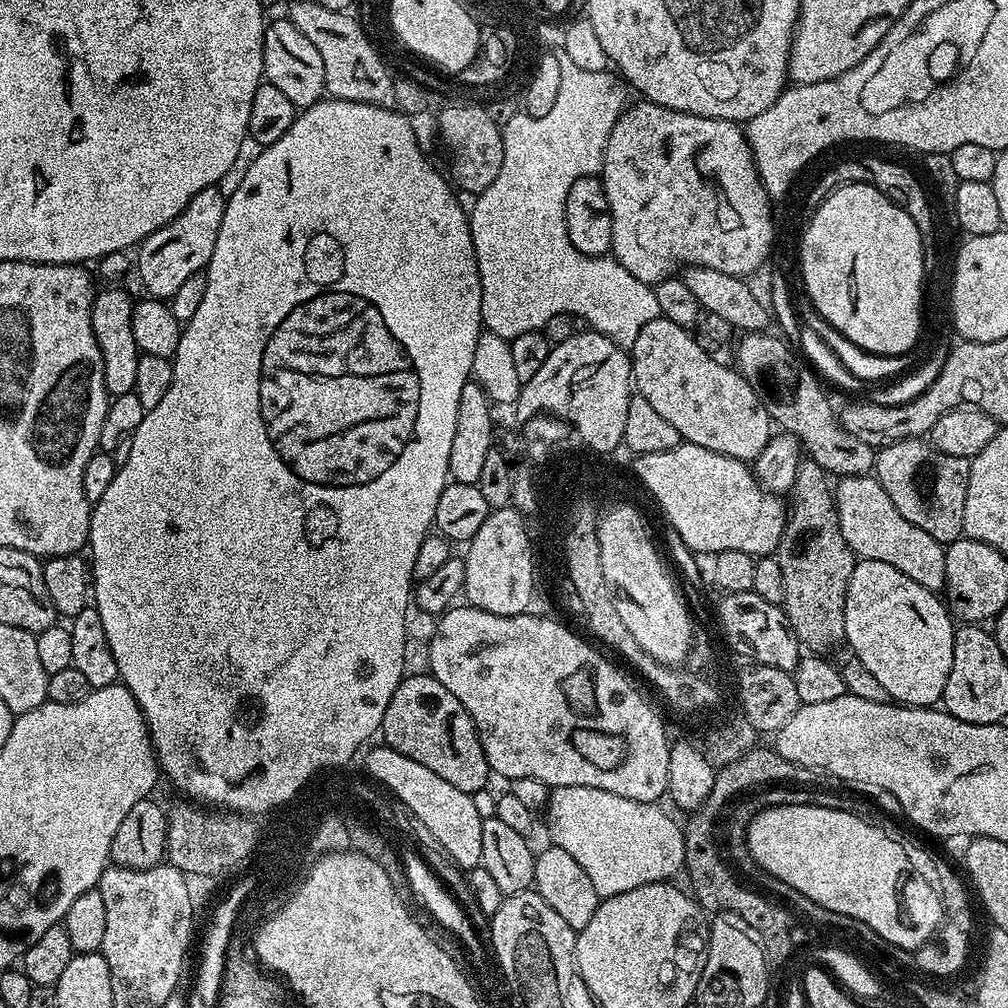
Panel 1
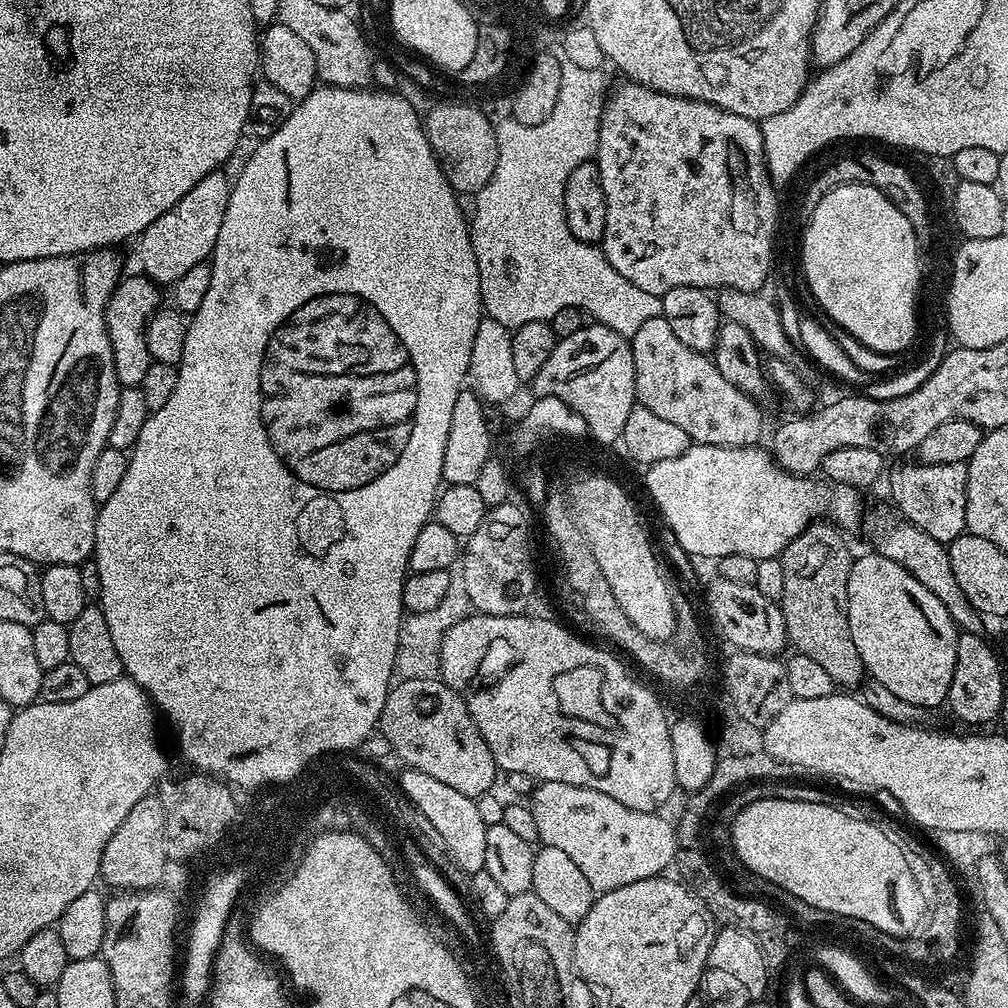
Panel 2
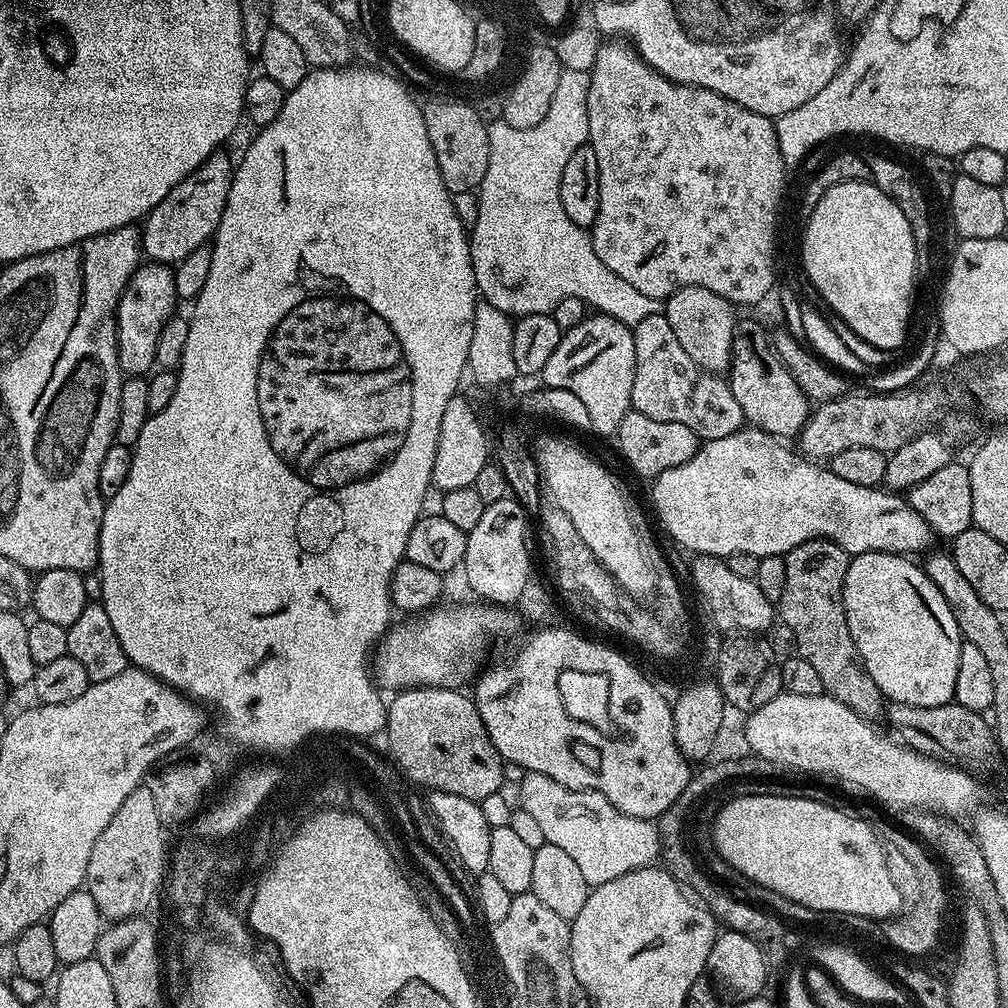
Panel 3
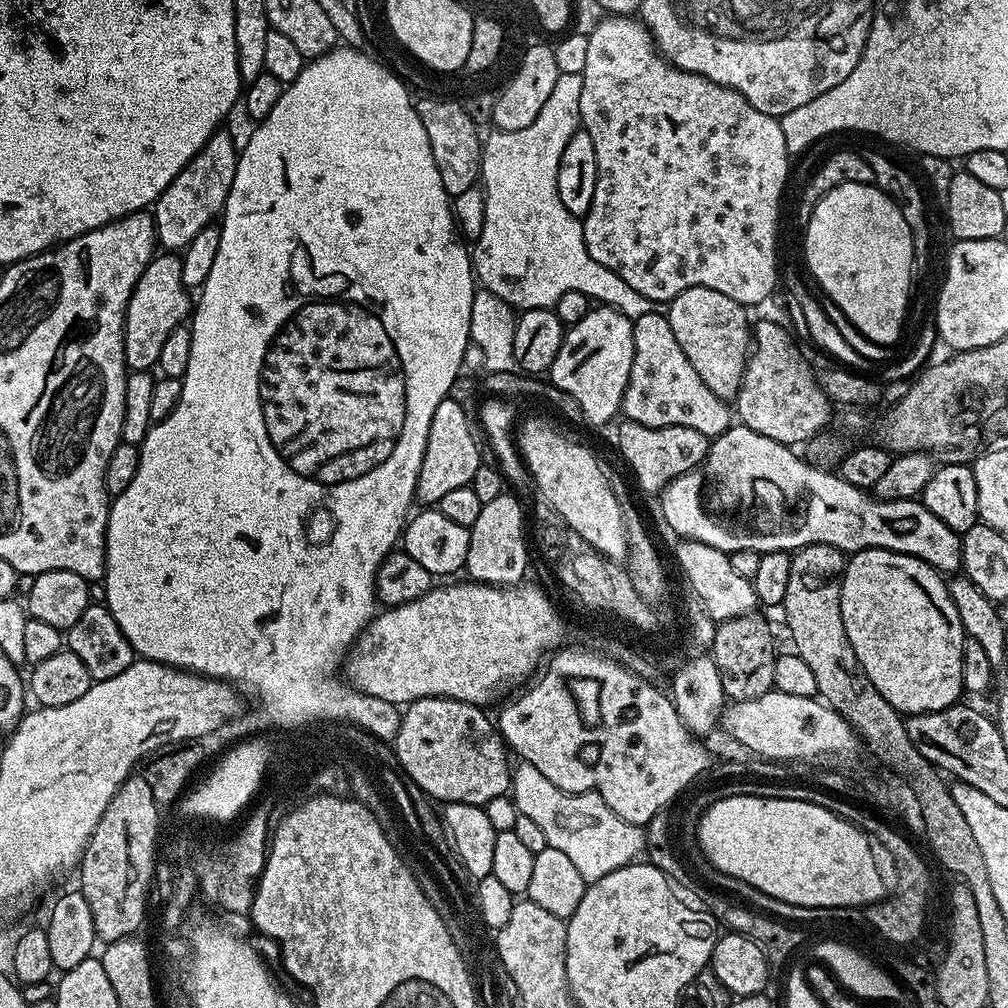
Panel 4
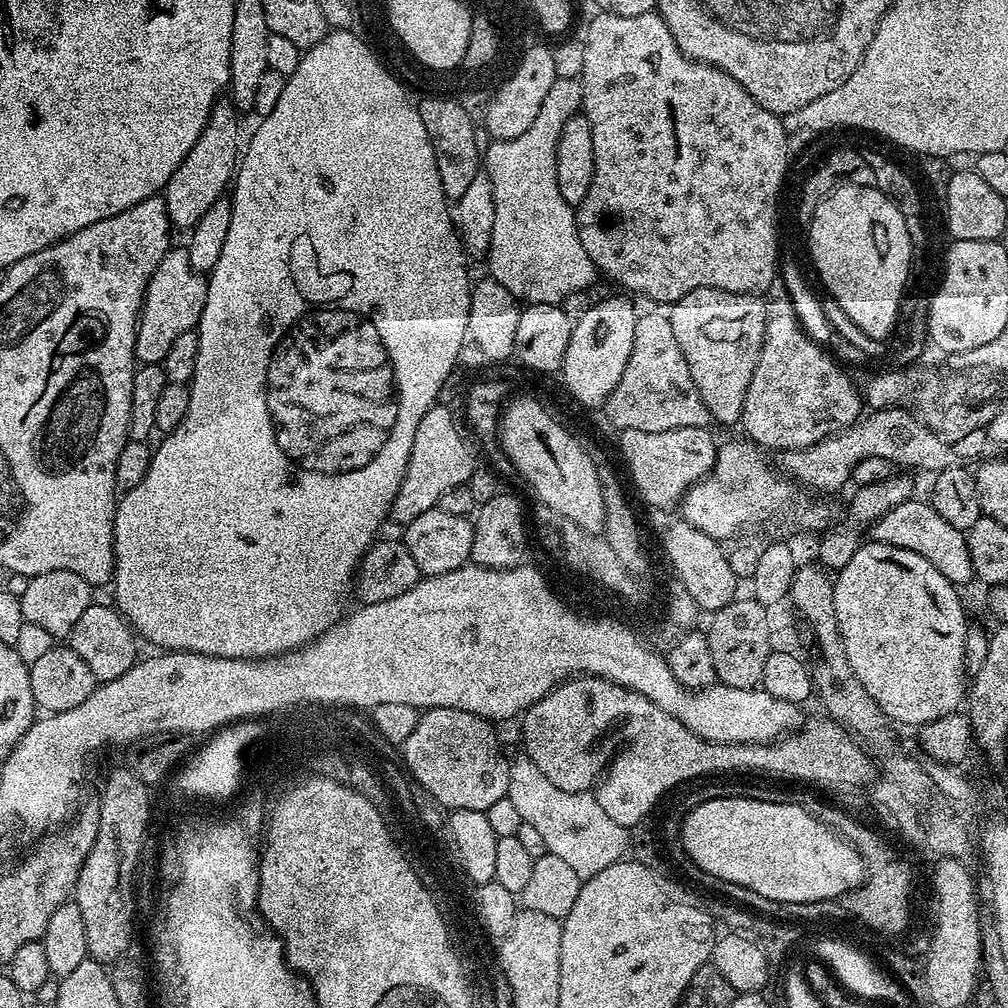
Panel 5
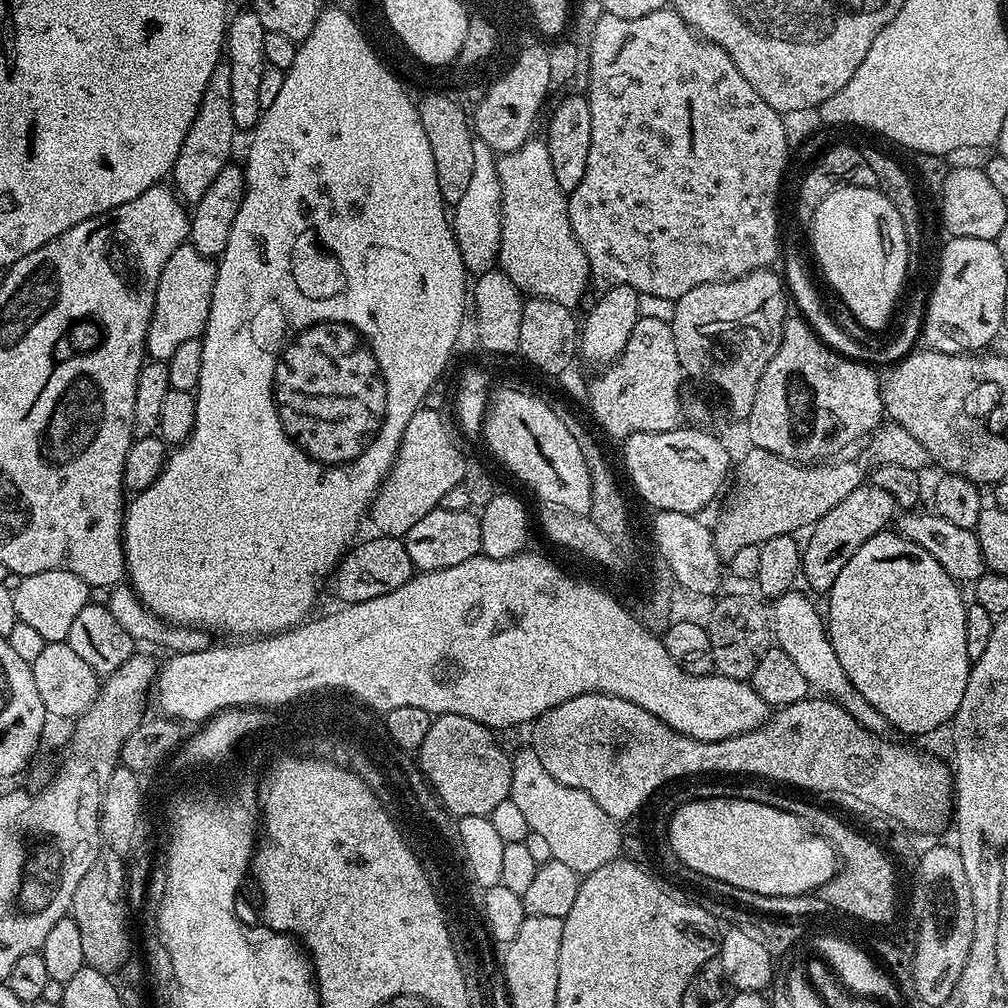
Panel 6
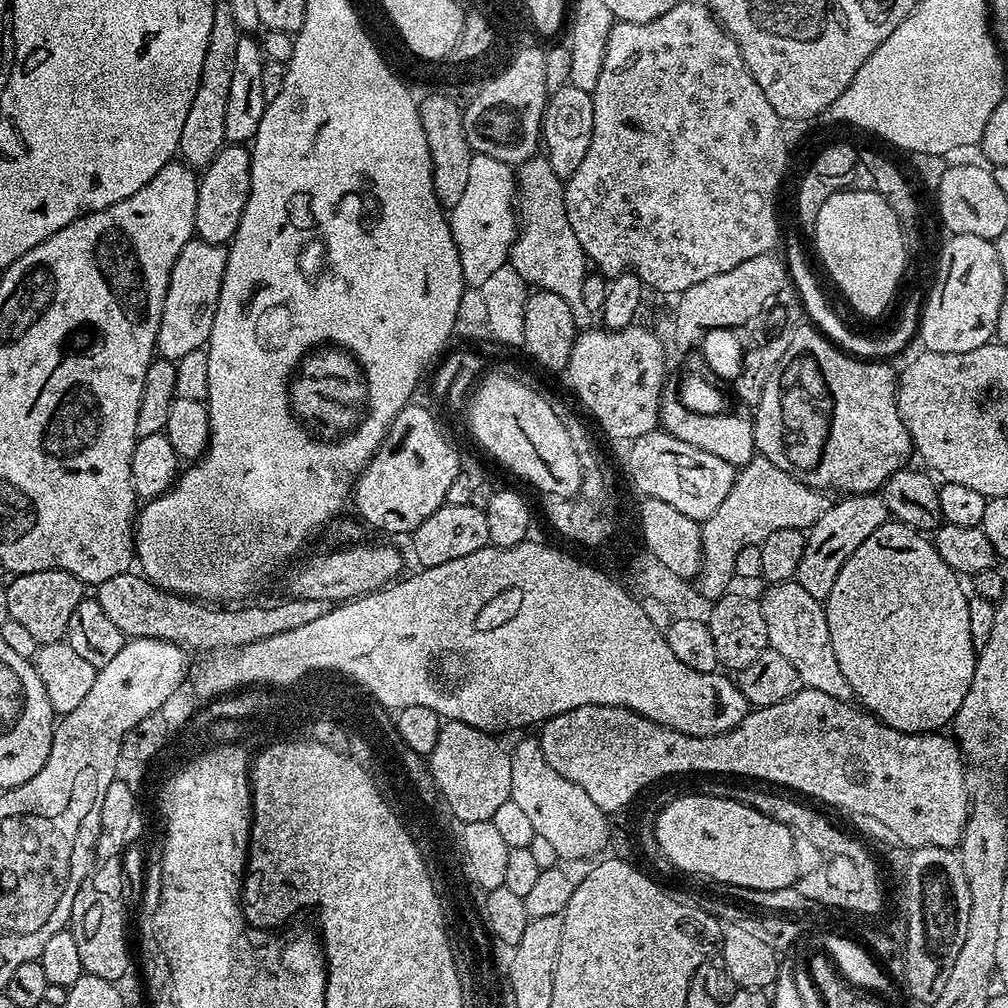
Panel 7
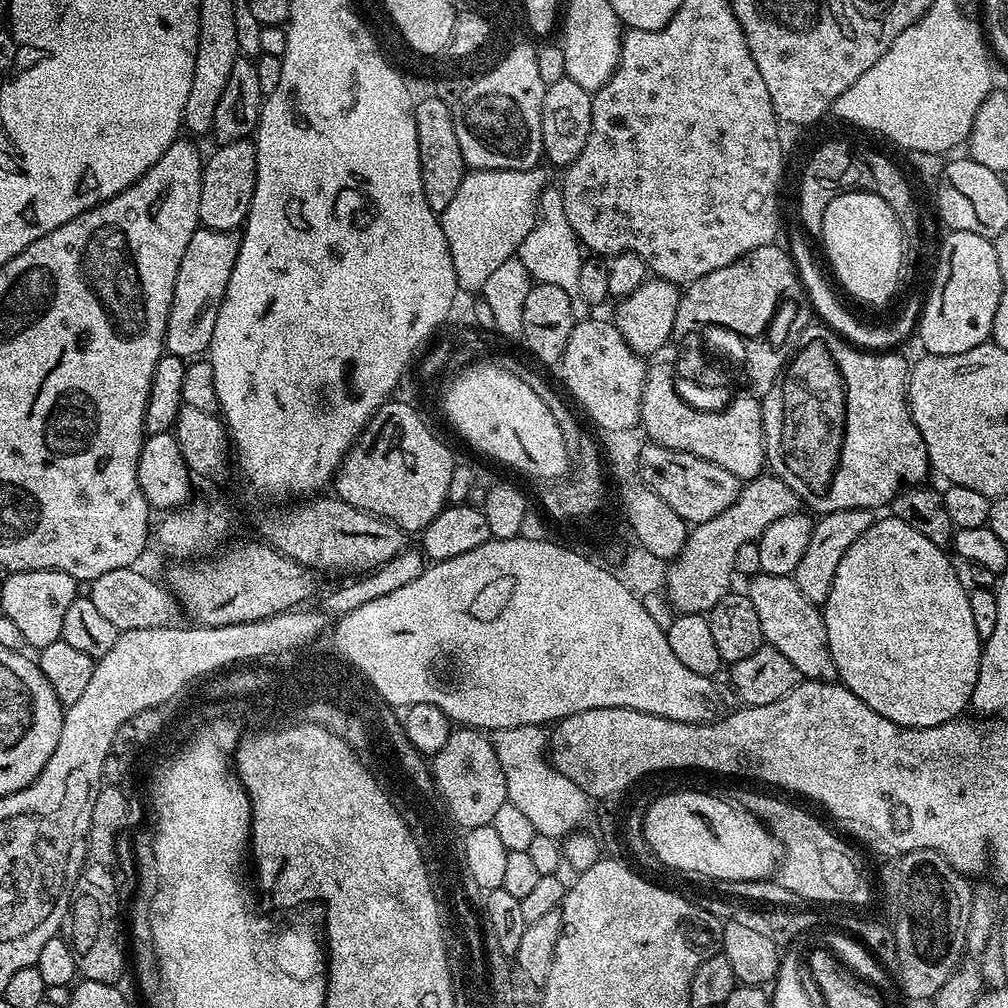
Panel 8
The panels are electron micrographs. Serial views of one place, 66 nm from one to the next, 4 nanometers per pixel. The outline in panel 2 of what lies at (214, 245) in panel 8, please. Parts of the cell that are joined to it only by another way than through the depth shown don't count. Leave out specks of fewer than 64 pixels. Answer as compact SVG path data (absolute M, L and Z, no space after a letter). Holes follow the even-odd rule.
M143 274L137 276L125 275L110 294L108 304L104 307L106 330L110 334L110 346L114 354L114 374L121 388L138 388L142 378L146 378L146 370L154 363L148 353L144 331L148 319L161 307L161 289L154 281Z

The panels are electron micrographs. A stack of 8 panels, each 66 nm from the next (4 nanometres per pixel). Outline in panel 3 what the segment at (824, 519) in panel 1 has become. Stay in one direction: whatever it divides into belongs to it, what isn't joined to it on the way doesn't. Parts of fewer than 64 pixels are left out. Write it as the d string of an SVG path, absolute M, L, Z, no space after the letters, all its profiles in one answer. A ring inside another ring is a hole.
M808 540L784 556L786 590L778 602L778 616L796 639L795 651L822 677L825 693L869 718L883 713L886 697L878 690L866 670L864 660L850 638L850 626L844 609L844 575L850 557L834 542Z

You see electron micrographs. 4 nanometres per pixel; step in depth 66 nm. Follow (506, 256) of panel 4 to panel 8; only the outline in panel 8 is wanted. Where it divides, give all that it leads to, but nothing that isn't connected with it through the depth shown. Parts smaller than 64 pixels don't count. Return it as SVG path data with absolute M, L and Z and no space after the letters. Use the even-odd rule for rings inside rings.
M548 186L541 194L539 215L536 224L530 230L526 238L521 242L518 258L522 266L532 275L533 281L558 286L570 294L570 306L572 314L577 318L589 315L589 301L582 298L578 286L578 270L582 259L582 245L579 238L574 234L570 226L570 218L566 218L566 206L564 205L564 194L559 187ZM581 252L581 253L580 253Z

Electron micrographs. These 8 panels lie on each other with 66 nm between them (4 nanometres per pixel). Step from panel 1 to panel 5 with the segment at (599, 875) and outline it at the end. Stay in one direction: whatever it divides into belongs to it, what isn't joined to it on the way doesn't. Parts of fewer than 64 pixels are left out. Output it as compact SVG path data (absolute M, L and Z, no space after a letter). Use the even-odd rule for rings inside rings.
M520 754L517 760L513 759L508 769L510 786L507 797L510 802L514 802L514 807L521 815L523 823L534 826L534 830L538 830L538 835L542 837L546 851L558 854L558 858L562 858L571 866L574 874L578 874L581 878L598 874L629 851L629 833L622 826L618 826L618 822L614 822L614 818L610 818L610 814L602 810L602 806L598 806L592 795L586 792L567 792L554 786L554 782L550 782L550 778L546 778L546 774L542 774L542 770L538 770L538 766L534 766L534 762L526 754Z

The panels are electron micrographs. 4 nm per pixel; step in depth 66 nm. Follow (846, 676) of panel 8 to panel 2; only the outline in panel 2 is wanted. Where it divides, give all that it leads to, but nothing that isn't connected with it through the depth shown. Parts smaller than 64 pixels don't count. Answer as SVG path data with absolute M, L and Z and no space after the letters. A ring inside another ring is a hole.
M879 554L872 556L857 555L852 562L848 579L848 621L850 622L850 638L854 638L854 646L858 646L858 654L862 658L867 675L873 680L882 682L886 690L898 694L906 702L914 702L918 707L931 710L945 703L950 690L950 678L954 678L954 662L956 661L956 637L958 629L950 618L946 606L914 578L898 562L890 562L890 558Z

